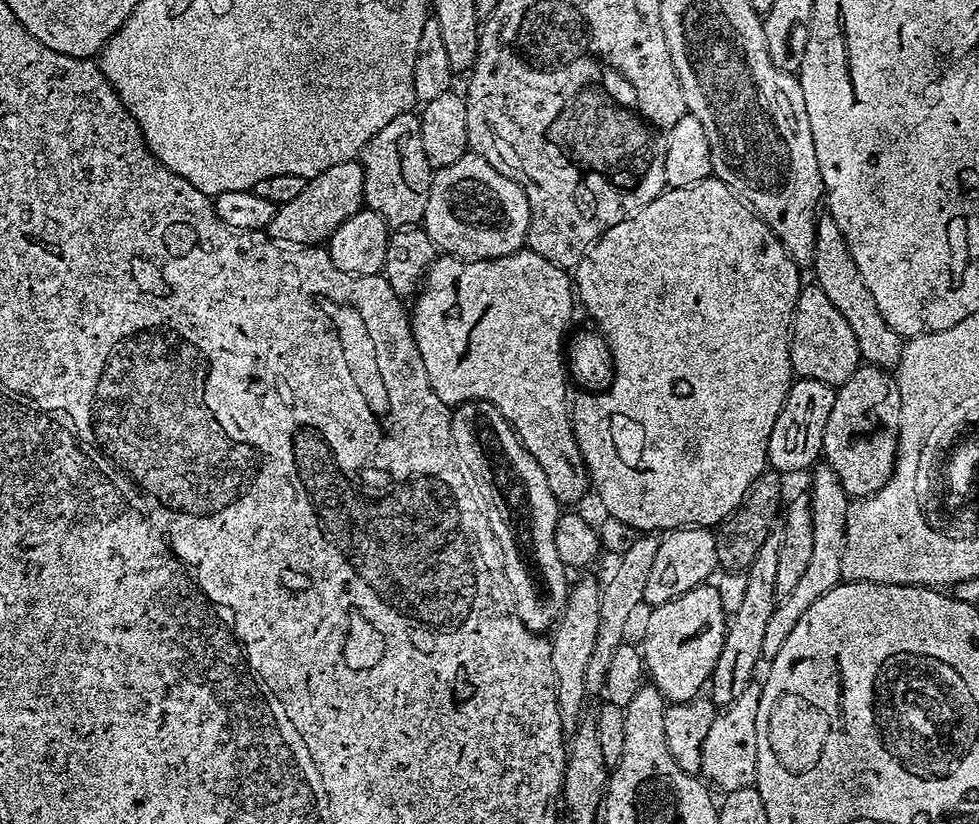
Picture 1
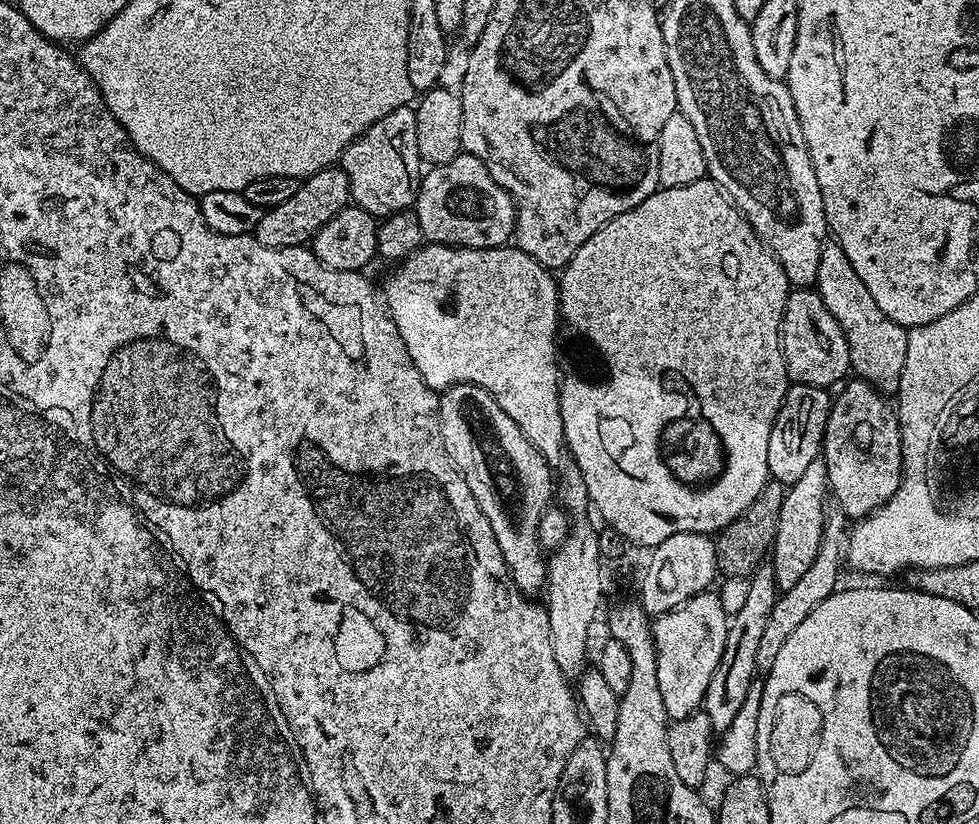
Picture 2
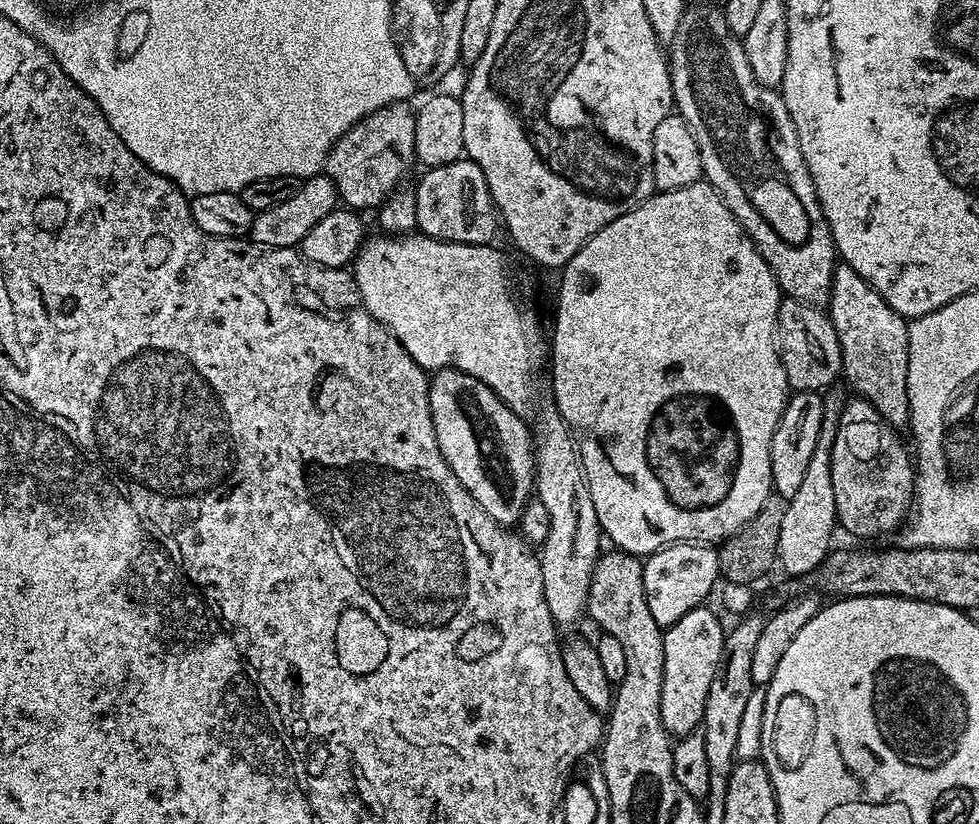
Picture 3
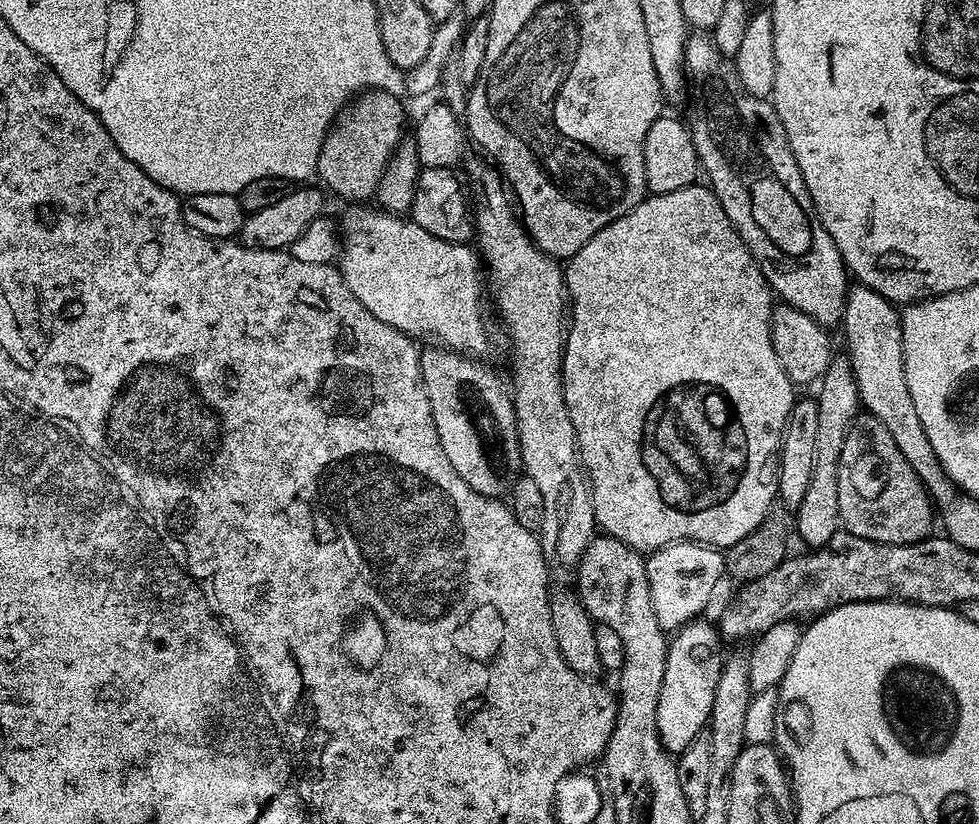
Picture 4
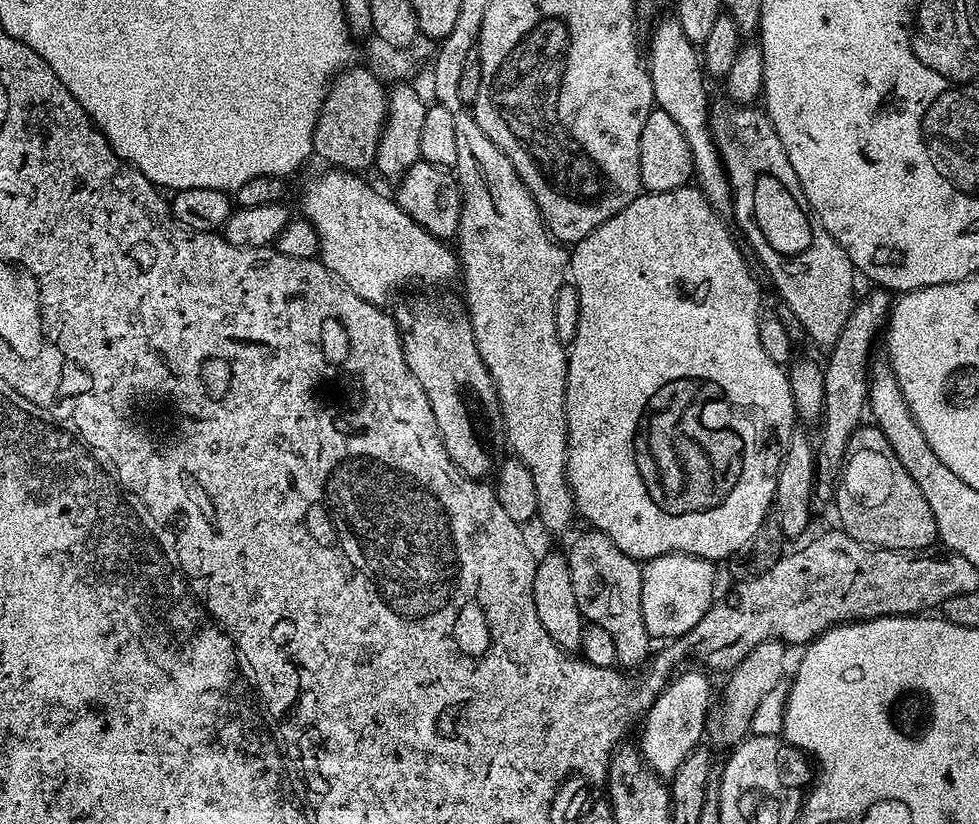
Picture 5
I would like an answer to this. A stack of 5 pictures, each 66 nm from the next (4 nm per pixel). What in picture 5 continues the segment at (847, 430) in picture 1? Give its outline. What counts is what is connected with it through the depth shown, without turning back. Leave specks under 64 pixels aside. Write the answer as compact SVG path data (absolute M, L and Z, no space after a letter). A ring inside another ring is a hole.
M861 426L850 438L846 463L840 470L838 483L834 488L835 500L836 512L840 515L839 527L846 534L850 534L850 538L858 538L858 542L894 550L922 550L937 543L936 523L930 505L926 498L922 498L922 490L918 490L914 478L910 478L906 466L898 462L894 450L890 450L890 442L886 442L878 427Z

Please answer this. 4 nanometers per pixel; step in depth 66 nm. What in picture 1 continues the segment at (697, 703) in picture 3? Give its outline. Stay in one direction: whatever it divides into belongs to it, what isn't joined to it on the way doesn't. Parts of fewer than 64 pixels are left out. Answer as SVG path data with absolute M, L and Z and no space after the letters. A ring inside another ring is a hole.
M712 582L699 584L694 590L686 590L686 594L670 602L655 605L649 612L652 613L644 624L642 655L651 683L656 685L656 689L663 694L668 704L681 704L687 700L697 699L701 695L700 687L703 684L705 687L711 681L712 671L718 662L718 654L722 654L726 613L722 606L719 587Z

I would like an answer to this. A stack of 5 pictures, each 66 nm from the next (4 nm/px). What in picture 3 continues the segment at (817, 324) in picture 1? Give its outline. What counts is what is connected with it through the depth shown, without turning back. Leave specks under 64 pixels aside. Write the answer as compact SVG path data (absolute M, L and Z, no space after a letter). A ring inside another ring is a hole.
M791 298L781 299L776 319L778 333L778 347L780 349L780 363L786 370L789 389L797 392L820 392L833 387L832 384L842 376L842 354L838 334L834 330L832 320L823 307L814 304L804 304L801 300Z

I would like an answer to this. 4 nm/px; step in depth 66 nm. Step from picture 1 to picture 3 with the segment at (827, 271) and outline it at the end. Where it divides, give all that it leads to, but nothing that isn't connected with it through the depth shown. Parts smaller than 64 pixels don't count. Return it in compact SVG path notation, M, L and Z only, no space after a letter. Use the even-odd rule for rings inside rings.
M837 263L834 274L832 275L832 291L828 293L828 302L826 305L828 316L832 320L834 330L838 334L838 342L840 343L840 353L842 354L842 376L848 384L853 388L855 395L862 398L866 402L870 402L870 406L874 406L874 410L878 410L878 414L882 414L882 418L890 425L893 430L900 430L907 420L910 420L912 411L910 410L910 398L908 397L908 325L909 321L903 316L899 316L895 310L884 299L882 294L878 294L878 290L870 287L862 278L862 274L858 274L858 270L854 270L849 264Z

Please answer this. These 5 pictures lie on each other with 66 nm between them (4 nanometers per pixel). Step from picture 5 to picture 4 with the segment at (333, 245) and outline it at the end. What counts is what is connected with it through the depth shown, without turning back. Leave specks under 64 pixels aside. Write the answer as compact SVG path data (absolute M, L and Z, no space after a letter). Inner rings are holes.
M372 206L349 207L352 209L344 216L344 228L342 224L338 267L350 294L354 294L378 322L386 322L386 326L394 326L417 341L432 340L428 342L435 342L450 352L484 358L488 352L488 320L484 317L486 280L477 249L467 243L451 244L449 240L438 238L430 234L430 230L422 230L411 218L368 207Z

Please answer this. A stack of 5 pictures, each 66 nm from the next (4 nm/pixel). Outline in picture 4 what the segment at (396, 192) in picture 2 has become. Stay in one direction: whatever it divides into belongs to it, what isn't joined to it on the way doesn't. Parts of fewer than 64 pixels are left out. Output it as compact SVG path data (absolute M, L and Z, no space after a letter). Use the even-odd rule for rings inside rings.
M365 90L359 93L337 116L322 142L320 157L316 163L316 172L324 179L323 187L329 193L331 193L330 191L337 192L342 199L352 200L348 202L368 202L375 197L378 182L382 178L394 150L406 136L404 104L400 99L401 97L394 92Z

